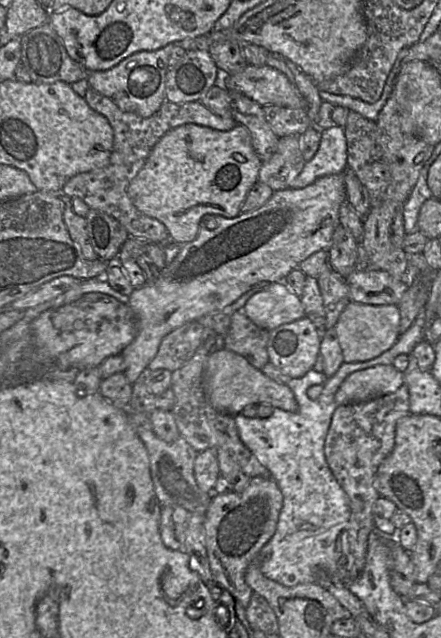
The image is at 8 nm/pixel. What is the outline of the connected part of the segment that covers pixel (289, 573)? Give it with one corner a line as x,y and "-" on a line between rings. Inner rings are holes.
424,308
396,343
378,357
364,362
343,362
329,378
313,368
300,378
291,378
287,386
298,403
297,412
274,408
268,418
248,418
241,413
234,417
240,439
266,467
283,495
276,531
255,560
267,578
293,587
302,583
316,583
318,570
324,570
329,575
338,574
339,565
343,566
345,562
341,553
340,534
349,520
350,506
348,496
334,477
324,454
325,439
338,406
335,394
351,373
376,365
391,365
396,356
412,353
425,337
425,326
-
314,385
323,385
323,390
317,399
310,399
307,390

